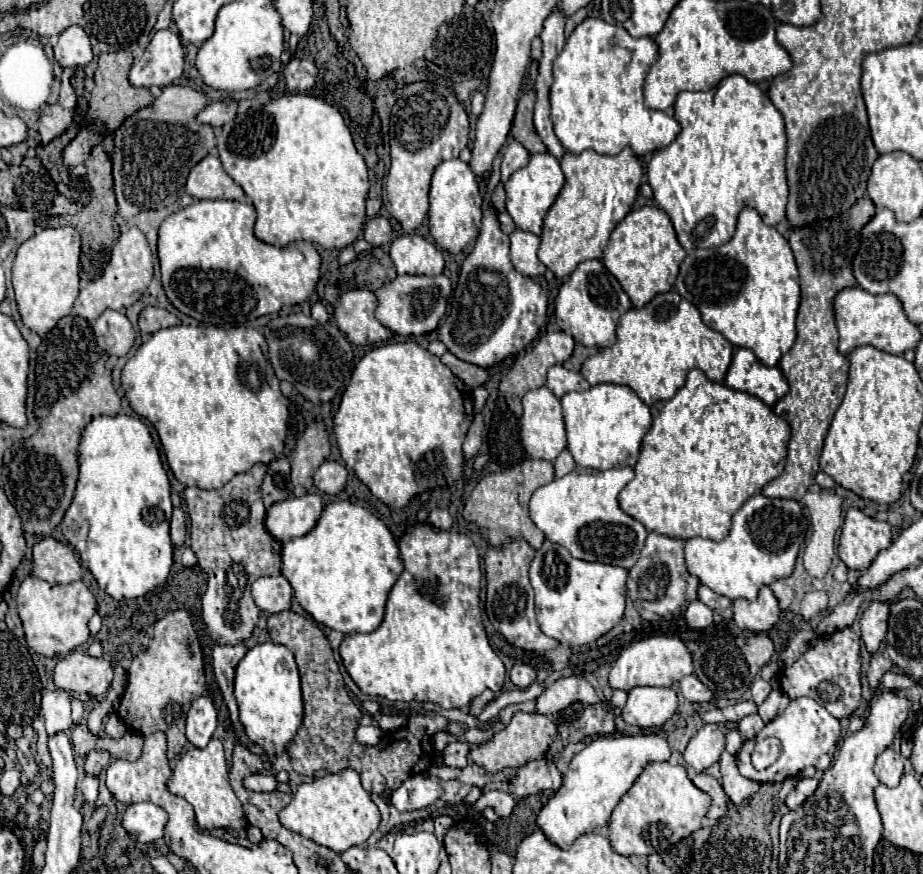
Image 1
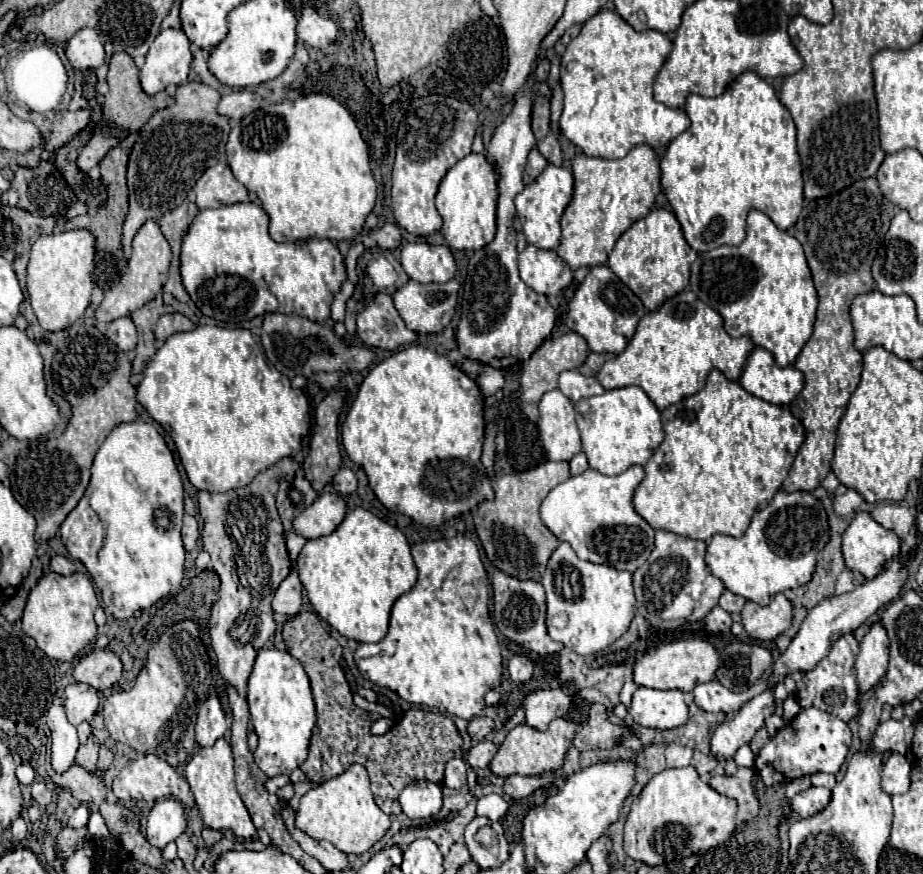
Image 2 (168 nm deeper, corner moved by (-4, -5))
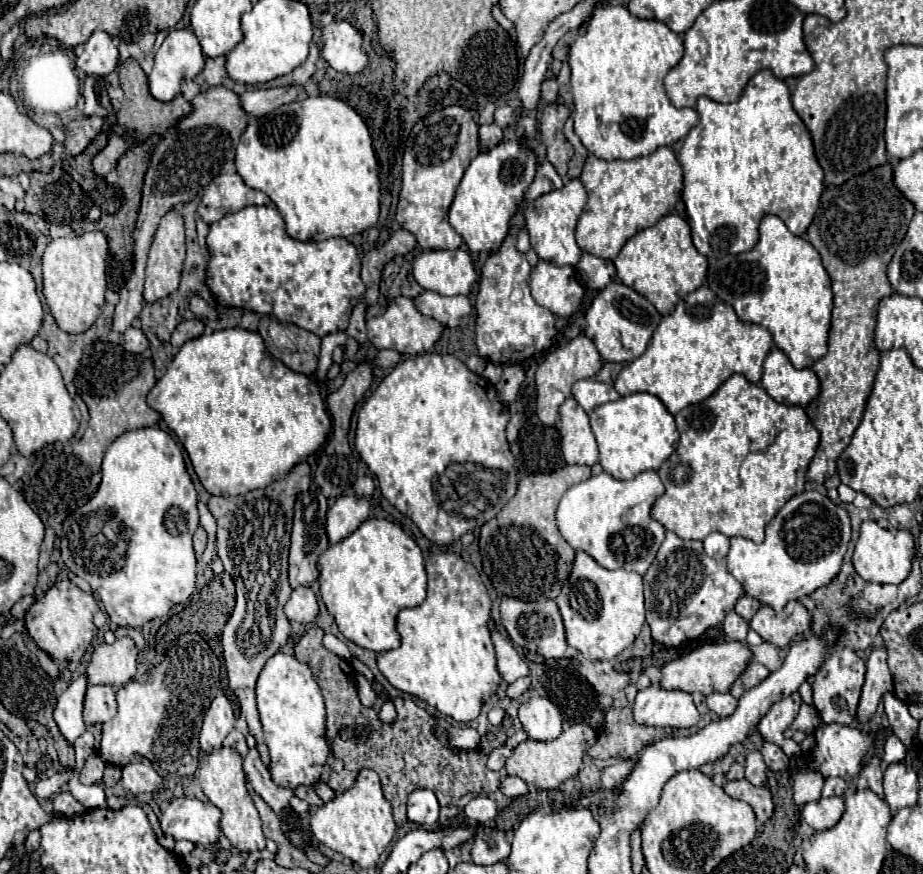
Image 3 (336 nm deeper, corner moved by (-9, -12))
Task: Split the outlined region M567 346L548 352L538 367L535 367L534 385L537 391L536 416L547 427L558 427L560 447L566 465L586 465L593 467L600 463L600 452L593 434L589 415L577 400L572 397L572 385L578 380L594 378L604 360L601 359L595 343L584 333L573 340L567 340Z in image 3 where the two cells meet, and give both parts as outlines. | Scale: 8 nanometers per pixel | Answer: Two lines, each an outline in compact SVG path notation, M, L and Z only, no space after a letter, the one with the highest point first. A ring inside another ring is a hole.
M584 333L579 334L573 340L567 340L566 343L567 346L563 346L563 348L557 345L556 349L548 352L539 366L535 367L536 416L547 427L558 426L560 406L563 405L565 400L572 397L572 385L578 380L594 378L604 363L595 347L595 343L587 338Z
M569 397L560 406L560 447L566 465L593 467L600 463L600 452L593 434L589 415L577 400Z

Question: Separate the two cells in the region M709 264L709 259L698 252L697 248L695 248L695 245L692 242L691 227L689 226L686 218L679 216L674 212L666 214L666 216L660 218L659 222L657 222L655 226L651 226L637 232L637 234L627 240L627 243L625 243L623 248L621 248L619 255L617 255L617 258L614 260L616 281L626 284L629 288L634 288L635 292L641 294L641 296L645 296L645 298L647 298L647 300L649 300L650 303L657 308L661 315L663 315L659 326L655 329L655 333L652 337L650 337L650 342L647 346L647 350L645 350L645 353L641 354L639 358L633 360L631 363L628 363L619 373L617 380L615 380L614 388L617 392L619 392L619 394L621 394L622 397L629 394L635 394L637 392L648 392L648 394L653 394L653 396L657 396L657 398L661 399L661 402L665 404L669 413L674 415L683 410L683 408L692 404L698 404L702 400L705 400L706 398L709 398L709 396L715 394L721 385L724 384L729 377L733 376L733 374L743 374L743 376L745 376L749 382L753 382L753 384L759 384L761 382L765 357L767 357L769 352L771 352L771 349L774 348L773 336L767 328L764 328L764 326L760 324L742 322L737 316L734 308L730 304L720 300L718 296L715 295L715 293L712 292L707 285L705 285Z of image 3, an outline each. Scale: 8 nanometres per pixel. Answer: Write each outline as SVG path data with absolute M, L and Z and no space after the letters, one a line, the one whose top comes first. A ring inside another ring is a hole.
M674 212L627 240L614 260L616 281L645 296L663 316L672 314L679 300L705 284L709 264L709 259L695 248L686 218Z
M702 285L688 297L679 300L672 314L664 315L660 320L655 333L650 337L645 353L628 363L615 380L614 388L627 396L637 392L648 392L665 404L671 415L677 414L683 408L698 404L709 398L719 390L733 374L743 374L753 384L759 384L763 377L763 364L765 357L774 348L771 332L760 324L742 322L734 308L720 300L707 285Z

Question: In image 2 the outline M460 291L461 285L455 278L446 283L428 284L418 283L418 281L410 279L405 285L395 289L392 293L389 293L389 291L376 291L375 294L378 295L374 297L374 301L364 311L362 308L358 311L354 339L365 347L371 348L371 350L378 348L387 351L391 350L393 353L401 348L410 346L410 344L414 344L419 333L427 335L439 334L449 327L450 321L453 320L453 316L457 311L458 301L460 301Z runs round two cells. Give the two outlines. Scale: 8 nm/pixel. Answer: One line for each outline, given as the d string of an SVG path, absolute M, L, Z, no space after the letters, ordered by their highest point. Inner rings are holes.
M452 278L446 283L418 283L413 279L408 280L405 285L395 289L391 293L395 309L404 320L406 328L416 334L439 334L449 327L450 321L456 313L458 301L460 301L461 285Z
M376 291L375 294L376 297L374 297L374 301L366 307L366 309L360 308L357 314L356 318L356 335L355 338L358 343L363 344L365 347L371 348L371 350L378 348L387 350L393 353L401 348L405 348L407 346L410 346L410 344L414 344L417 340L417 334L406 328L406 325L404 324L404 320L400 317L398 311L395 309L395 305L393 302L393 299L391 297L391 293L389 291Z

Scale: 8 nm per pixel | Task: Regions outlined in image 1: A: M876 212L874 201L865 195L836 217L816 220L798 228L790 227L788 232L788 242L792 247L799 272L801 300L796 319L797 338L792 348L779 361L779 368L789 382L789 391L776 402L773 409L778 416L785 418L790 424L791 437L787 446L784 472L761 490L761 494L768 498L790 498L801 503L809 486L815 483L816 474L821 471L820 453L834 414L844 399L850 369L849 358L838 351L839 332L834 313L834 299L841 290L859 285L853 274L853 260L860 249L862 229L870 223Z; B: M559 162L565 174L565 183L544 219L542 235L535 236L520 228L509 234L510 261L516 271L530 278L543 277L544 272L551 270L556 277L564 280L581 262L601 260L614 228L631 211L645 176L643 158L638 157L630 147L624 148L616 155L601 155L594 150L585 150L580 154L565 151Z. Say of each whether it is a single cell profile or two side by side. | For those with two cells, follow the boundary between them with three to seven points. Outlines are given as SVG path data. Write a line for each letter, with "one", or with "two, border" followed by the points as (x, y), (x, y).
A: one
B: two, border (540, 237), (536, 255), (547, 269)

